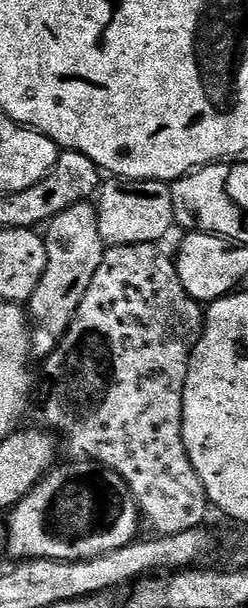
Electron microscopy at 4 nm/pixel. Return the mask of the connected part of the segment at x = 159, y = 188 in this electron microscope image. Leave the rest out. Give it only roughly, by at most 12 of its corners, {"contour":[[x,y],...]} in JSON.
{"contour":[[113,177],[95,206],[109,247],[160,244],[168,183]]}

